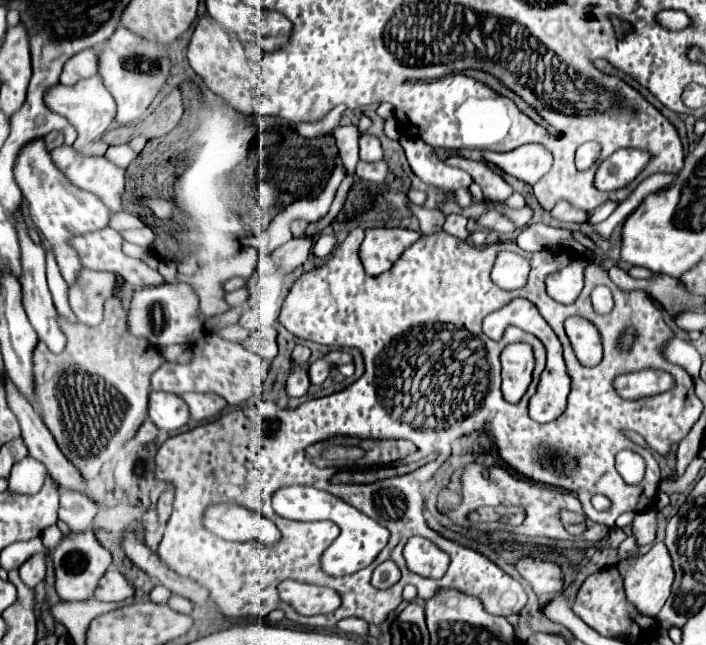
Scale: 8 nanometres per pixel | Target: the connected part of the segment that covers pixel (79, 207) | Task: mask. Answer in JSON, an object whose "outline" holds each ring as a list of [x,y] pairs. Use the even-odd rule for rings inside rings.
{"outline":[[[42,137],[28,141],[20,149],[20,153],[16,155],[14,165],[16,165],[14,167],[14,179],[16,179],[24,199],[28,201],[30,217],[32,217],[34,225],[38,227],[38,231],[46,237],[46,241],[54,249],[62,277],[66,279],[66,283],[72,283],[76,279],[76,273],[82,267],[76,261],[76,253],[72,253],[72,249],[68,249],[66,241],[70,237],[74,237],[74,233],[88,233],[88,231],[104,229],[108,225],[110,209],[96,195],[82,191],[82,189],[68,183],[68,179],[54,167],[54,163],[52,163],[46,147],[44,147]]]}

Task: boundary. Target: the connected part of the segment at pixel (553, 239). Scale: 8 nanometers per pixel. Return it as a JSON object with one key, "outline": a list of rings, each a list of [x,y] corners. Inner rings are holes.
{"outline":[[[530,223],[520,231],[516,243],[524,251],[542,251],[542,249],[564,245],[570,237],[572,235],[564,229],[548,227],[544,223]]]}

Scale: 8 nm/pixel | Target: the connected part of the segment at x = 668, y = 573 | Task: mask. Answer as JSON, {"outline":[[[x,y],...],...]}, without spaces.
{"outline":[[[654,543],[646,555],[622,567],[622,573],[626,595],[636,609],[652,617],[658,615],[674,581],[672,559],[664,543]]]}

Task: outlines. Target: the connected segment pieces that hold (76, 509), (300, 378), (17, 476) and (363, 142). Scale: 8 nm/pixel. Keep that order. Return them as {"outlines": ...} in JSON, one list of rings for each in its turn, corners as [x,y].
{"outlines":[[[[70,489],[62,493],[58,517],[70,529],[80,531],[80,529],[90,527],[96,513],[98,513],[98,503],[92,501],[88,495],[84,495],[80,491],[70,491]]],[[[300,367],[300,369],[296,369],[296,371],[290,373],[290,377],[286,381],[286,395],[288,397],[302,397],[302,395],[306,395],[308,387],[310,387],[308,373]]],[[[24,457],[24,461],[18,461],[12,467],[8,479],[8,491],[20,495],[34,495],[42,489],[46,475],[48,471],[40,461],[36,461],[34,457]]],[[[368,133],[360,135],[360,159],[368,161],[368,163],[382,159],[382,147],[380,147],[378,137],[368,135]]]]}

